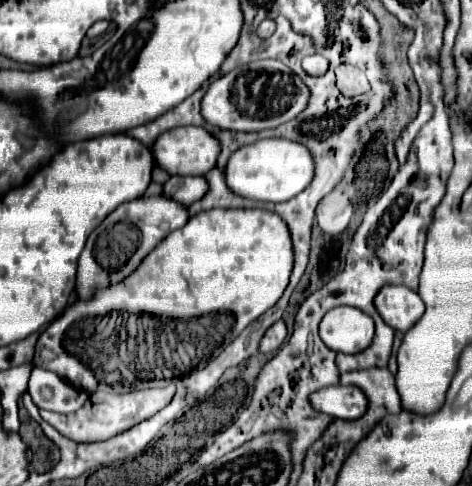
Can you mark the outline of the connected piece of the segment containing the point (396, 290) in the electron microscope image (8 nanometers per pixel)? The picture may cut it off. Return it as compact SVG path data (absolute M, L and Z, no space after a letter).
M386 285L374 299L380 317L396 331L406 333L424 315L424 301L420 295L404 285Z

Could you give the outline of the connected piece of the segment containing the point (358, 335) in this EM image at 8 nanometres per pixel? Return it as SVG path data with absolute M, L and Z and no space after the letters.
M334 307L320 323L320 337L332 351L360 353L374 339L374 321L360 309Z

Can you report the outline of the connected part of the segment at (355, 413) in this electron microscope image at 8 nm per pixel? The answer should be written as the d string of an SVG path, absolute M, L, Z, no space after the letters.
M324 387L310 397L316 411L336 419L358 419L366 413L368 399L358 387Z

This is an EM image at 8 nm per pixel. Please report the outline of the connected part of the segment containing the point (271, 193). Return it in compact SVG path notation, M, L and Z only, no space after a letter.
M260 139L238 149L226 167L228 187L242 197L256 201L288 201L304 191L314 179L314 157L302 143L290 139Z

